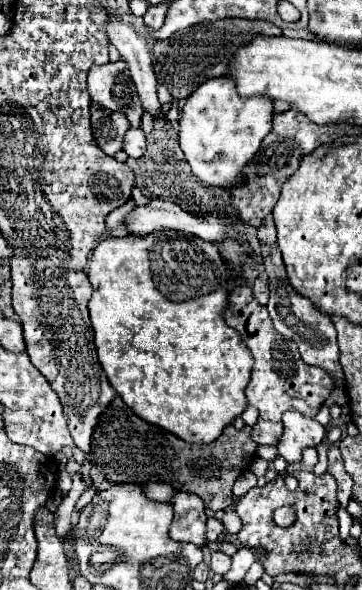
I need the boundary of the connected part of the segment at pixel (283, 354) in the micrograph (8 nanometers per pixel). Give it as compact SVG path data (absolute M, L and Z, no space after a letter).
M237 286L231 290L223 316L225 316L225 322L241 334L243 342L247 344L247 348L255 358L251 382L245 394L249 404L255 406L261 416L251 436L259 446L275 446L283 432L283 422L281 422L283 412L289 408L295 408L305 416L315 416L335 386L333 378L319 366L307 366L301 360L295 342L283 338L273 328L267 308L255 300L249 286Z

